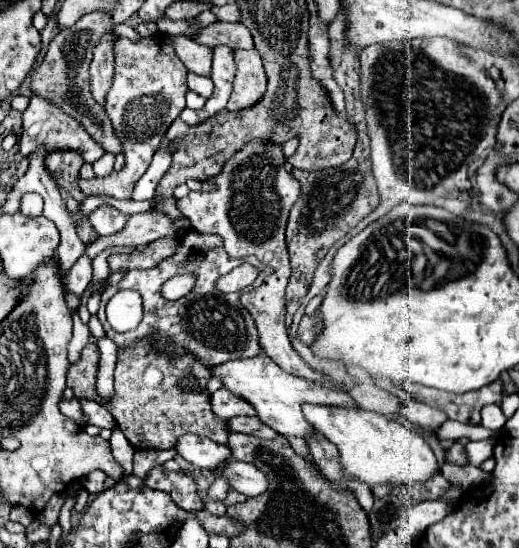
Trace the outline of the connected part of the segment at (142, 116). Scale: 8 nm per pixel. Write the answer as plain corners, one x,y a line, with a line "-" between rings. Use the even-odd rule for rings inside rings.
157,34
141,40
129,40
119,36
114,43
113,84
109,88
105,108
125,148
125,166
119,172
113,171
103,178
80,178
78,183
85,196
104,194
119,200
127,200
131,198
137,178
141,178
141,174
149,168
149,162
157,146
161,144
161,138
165,138
167,128
185,108
189,70
175,54
173,40
169,36

